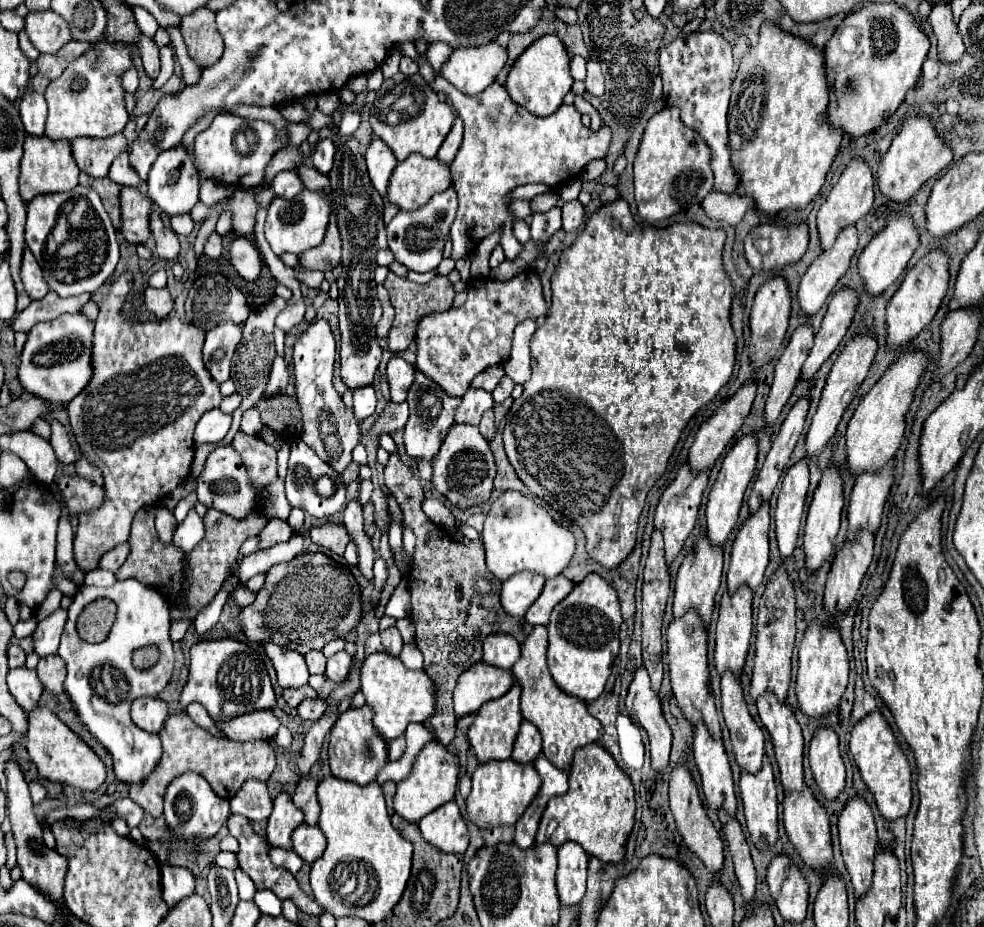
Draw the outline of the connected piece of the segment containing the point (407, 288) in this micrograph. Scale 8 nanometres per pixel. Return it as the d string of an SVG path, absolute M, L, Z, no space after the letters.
M388 272L386 280L384 280L384 288L388 290L390 302L392 302L394 310L396 310L396 320L394 320L394 326L392 326L392 330L388 334L388 348L394 354L398 354L398 352L402 352L402 350L406 350L410 346L410 342L416 336L416 330L418 330L418 324L420 324L422 318L430 316L430 312L450 310L452 308L452 300L454 300L454 290L448 284L446 276L438 276L430 284L420 286L416 282L410 282L406 278L398 278L396 274Z

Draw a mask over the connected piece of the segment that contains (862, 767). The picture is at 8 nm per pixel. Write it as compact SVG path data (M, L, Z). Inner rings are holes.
M874 710L866 714L862 720L858 720L852 728L850 736L850 752L854 756L854 762L862 774L862 780L870 788L870 792L876 798L878 810L886 820L896 820L898 816L906 816L912 802L912 770L906 760L904 750L900 748L892 728L884 720L880 710Z

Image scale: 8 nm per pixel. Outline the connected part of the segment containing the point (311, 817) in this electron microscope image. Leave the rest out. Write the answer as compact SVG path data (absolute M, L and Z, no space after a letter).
M304 776L302 780L298 780L296 790L294 790L294 798L292 798L294 804L306 814L304 822L310 826L318 824L318 816L320 816L316 788L318 788L318 780L314 780L312 776Z

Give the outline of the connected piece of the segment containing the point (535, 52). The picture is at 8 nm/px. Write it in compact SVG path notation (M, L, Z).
M542 36L536 40L526 52L516 60L508 74L506 88L516 104L524 106L534 116L550 116L554 114L562 102L564 96L570 92L574 84L574 78L570 74L570 56L558 36Z

